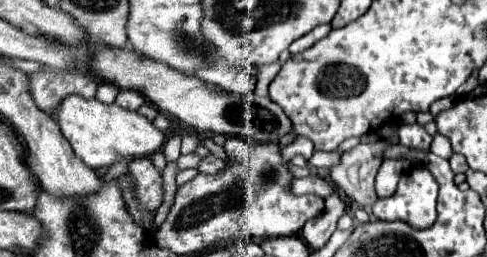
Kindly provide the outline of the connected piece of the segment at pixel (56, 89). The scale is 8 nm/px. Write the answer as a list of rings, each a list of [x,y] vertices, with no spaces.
[[[38,71],[38,73],[28,73],[28,79],[30,79],[32,99],[46,113],[52,113],[66,95],[76,93],[86,99],[92,99],[98,89],[96,81],[84,73]]]

